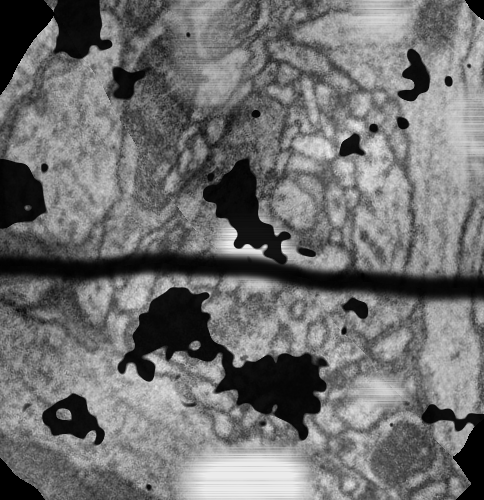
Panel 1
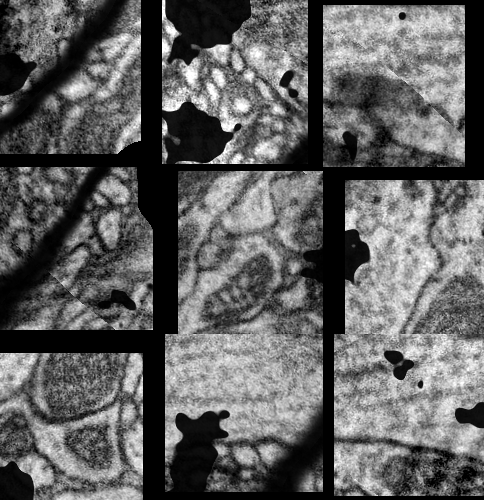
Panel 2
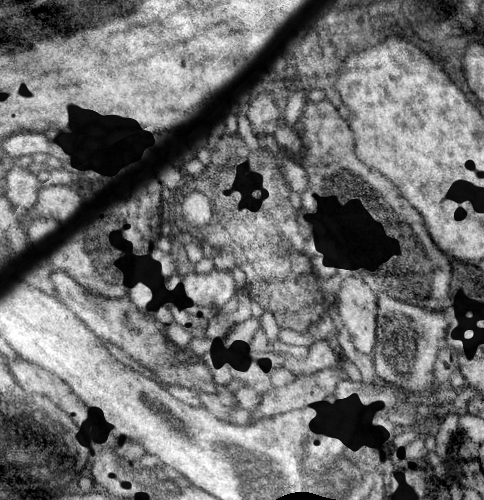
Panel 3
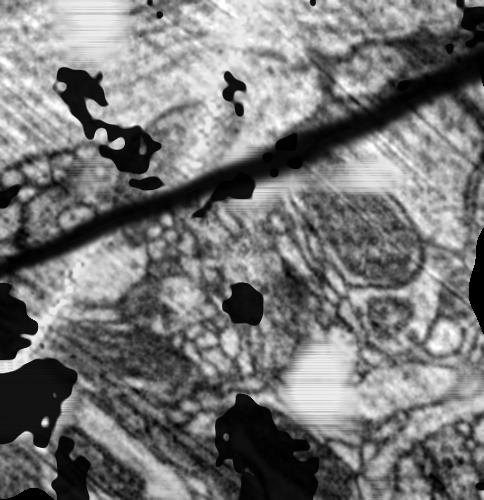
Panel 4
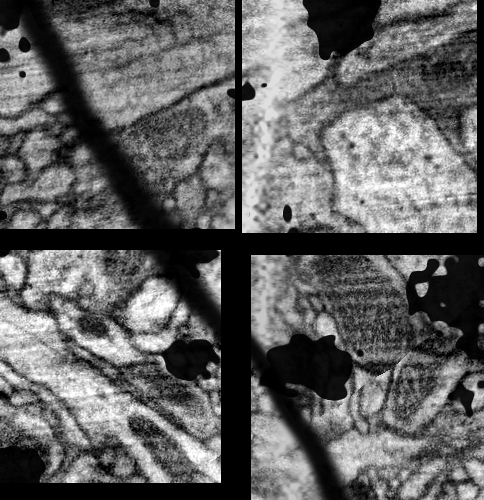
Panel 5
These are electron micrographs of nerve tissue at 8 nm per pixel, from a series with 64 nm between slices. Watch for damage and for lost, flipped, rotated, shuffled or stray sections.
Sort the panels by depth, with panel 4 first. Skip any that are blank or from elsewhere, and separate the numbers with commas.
4, 2, 5, 3, 1

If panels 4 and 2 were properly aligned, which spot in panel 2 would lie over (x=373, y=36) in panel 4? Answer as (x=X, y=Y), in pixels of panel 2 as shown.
(x=335, y=95)

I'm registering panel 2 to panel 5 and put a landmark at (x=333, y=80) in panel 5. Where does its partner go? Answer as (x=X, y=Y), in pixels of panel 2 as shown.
(x=367, y=136)

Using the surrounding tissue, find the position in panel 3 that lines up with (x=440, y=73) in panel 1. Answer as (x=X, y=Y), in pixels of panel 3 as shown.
(x=233, y=486)

